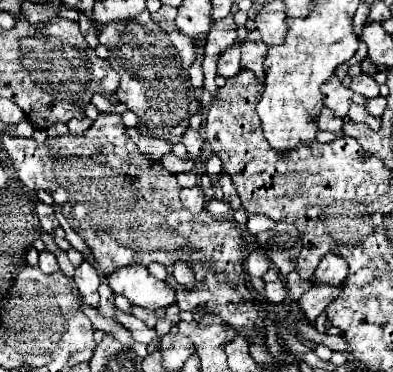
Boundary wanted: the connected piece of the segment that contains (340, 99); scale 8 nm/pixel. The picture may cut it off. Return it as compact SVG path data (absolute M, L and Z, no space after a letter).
M337 75L329 77L329 81L325 81L325 83L321 85L321 95L323 95L325 107L329 107L337 117L343 117L343 119L347 117L347 111L349 111L349 105L353 103L353 99L355 99L355 103L359 103L359 105L365 105L365 101L367 101L367 99L363 99L359 93L353 95L351 89L343 87L343 85L341 85L341 79L339 79Z

